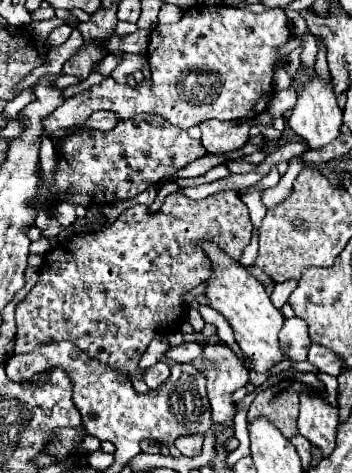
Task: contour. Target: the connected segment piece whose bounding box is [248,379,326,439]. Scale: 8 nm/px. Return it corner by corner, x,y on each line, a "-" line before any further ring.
282,379
256,395
254,403
248,409
248,421
256,417
268,417
272,425
282,429
286,439
292,439
298,433
296,413
298,413
298,399
302,391
310,395
326,397
326,389
314,389
312,385
296,379

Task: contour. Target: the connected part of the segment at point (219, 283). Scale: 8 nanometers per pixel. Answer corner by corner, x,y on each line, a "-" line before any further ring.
202,243
202,247
214,265
214,275
208,279
206,297
210,301
210,307
214,307
218,313
222,313
228,319
228,323
232,325
234,339
236,339
240,351
250,361
250,371
268,373
276,365
288,361
286,347
280,347
280,341
276,337
280,333
280,325
284,323
284,317
282,317
280,309
276,309
272,305
268,293
264,291
264,285
258,279
254,279
246,271
246,267
228,259
226,253
216,249
214,245

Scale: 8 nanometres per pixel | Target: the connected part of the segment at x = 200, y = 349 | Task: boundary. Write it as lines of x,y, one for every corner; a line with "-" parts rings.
182,343
182,345
176,345
176,347
170,347
166,351
166,357
178,361
178,363
188,363
188,361
194,361
196,357
200,357
204,353
204,345
200,343

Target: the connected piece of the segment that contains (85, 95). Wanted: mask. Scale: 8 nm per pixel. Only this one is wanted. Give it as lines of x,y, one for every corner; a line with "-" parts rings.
230,5
190,7
178,23
156,25
150,33
148,59
152,65
152,85
142,81
132,87
108,77
100,85
66,99
44,119
44,131
52,135
52,131
82,125
94,111
114,111
118,119
132,119
142,113
160,115
182,129
198,125
204,119
256,119
268,107
274,91
272,77
278,49
288,43
290,35
282,9
250,13

